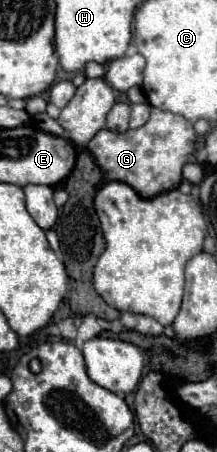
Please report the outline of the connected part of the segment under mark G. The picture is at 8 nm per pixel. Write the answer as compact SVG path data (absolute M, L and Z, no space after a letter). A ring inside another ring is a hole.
M152 109L152 115L146 125L140 129L128 129L128 133L112 133L102 129L88 143L90 153L110 181L124 181L140 193L140 197L156 197L172 187L182 183L182 167L194 153L196 131L190 121L180 115Z

